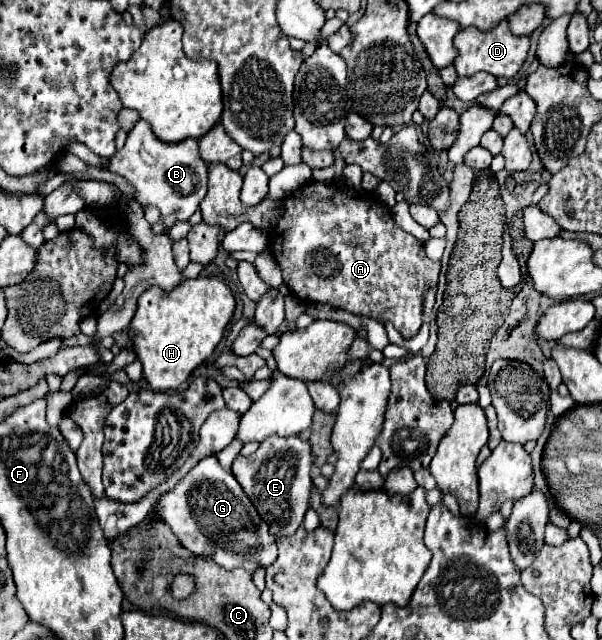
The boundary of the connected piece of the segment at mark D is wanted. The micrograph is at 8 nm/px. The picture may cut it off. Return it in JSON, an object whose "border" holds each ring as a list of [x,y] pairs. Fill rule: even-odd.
{"border":[[[501,21],[493,31],[479,31],[477,27],[465,27],[455,37],[455,69],[459,77],[473,77],[479,71],[487,71],[495,77],[511,79],[519,73],[521,65],[527,59],[529,51],[529,37],[517,37],[509,31],[509,23]]]}

